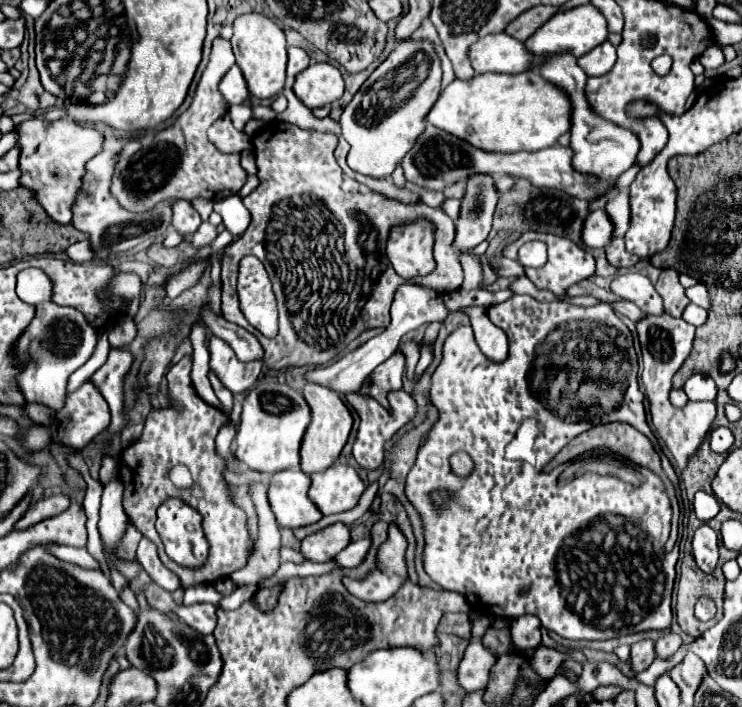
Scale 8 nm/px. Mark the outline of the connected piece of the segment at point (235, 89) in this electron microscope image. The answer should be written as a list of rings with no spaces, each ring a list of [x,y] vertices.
[[[238,65],[230,67],[230,71],[222,77],[222,81],[220,81],[220,93],[222,93],[222,97],[226,99],[228,105],[240,105],[250,95]]]

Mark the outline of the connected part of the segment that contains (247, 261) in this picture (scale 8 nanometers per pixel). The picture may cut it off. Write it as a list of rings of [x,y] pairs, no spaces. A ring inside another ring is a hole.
[[[244,257],[239,263],[238,299],[248,323],[264,337],[274,337],[278,331],[276,297],[268,273],[256,257]]]

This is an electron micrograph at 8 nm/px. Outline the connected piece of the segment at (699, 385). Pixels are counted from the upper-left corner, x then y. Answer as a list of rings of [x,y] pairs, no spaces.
[[[704,373],[692,375],[686,381],[684,391],[690,397],[690,401],[714,401],[714,397],[716,397],[714,379],[710,375],[704,375]]]

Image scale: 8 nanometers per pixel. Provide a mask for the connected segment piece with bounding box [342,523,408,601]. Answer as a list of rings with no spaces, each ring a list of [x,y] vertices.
[[[390,523],[388,529],[388,539],[384,541],[384,559],[376,559],[376,567],[364,577],[364,579],[352,579],[352,577],[342,577],[344,587],[356,595],[358,599],[364,601],[384,601],[388,597],[392,597],[408,579],[408,569],[406,569],[406,549],[408,549],[408,541],[402,535],[402,531],[398,529],[396,523]]]

